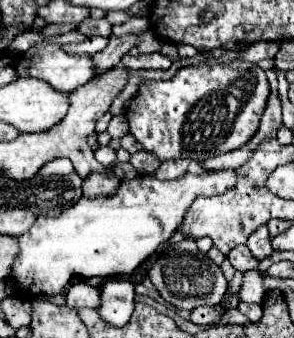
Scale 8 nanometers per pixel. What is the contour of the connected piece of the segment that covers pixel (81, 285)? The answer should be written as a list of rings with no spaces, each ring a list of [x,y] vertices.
[[[78,282],[70,286],[66,292],[66,304],[70,308],[98,308],[100,306],[100,290],[90,286],[88,282]]]

